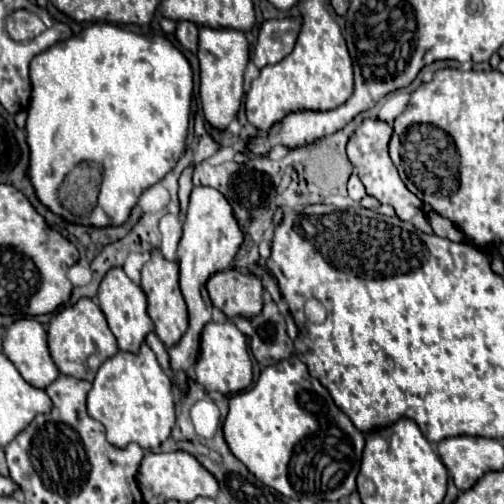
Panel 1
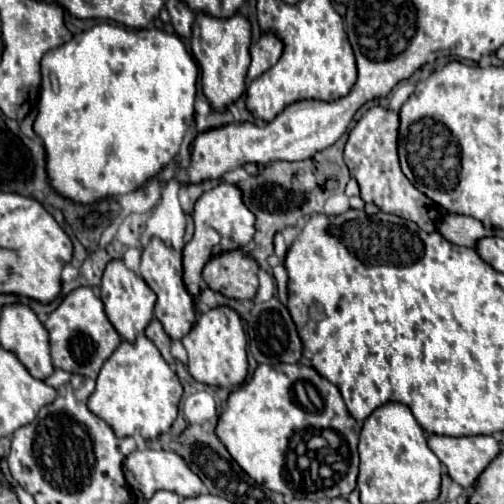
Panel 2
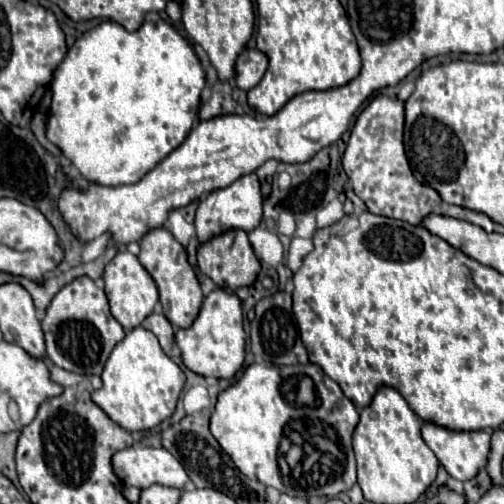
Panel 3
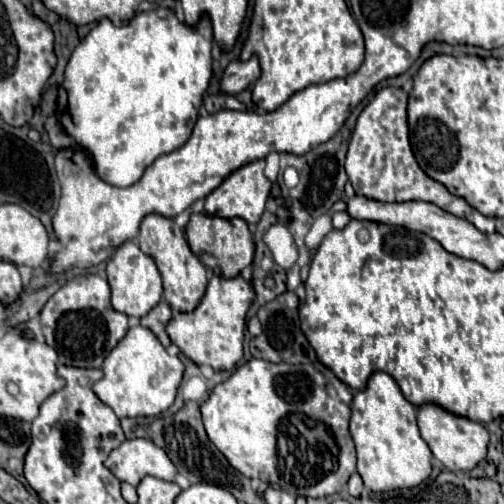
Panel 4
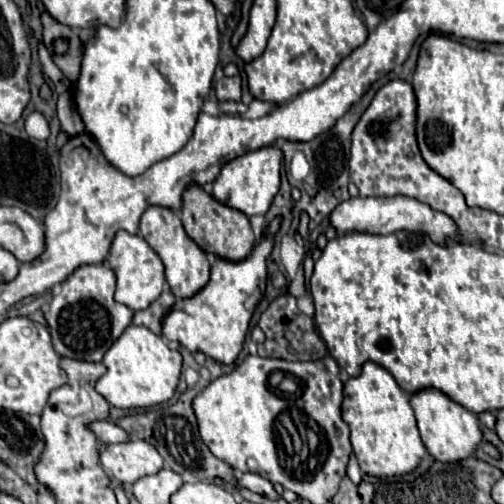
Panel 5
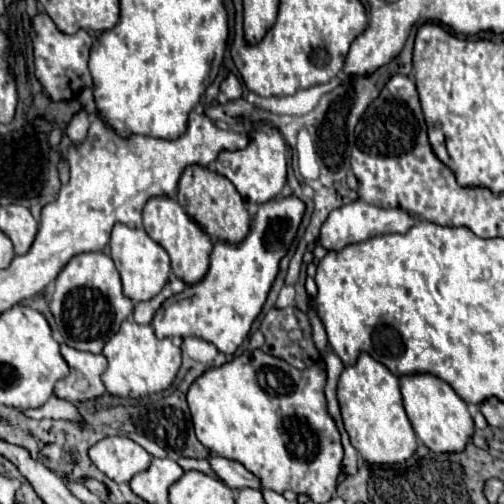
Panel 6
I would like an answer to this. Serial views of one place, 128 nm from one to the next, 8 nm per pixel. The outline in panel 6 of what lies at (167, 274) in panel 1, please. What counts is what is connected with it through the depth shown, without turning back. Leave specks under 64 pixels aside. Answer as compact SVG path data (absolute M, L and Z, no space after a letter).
M154 196L146 202L144 210L144 230L152 240L156 240L160 246L166 248L172 260L172 272L182 278L186 284L194 284L196 280L204 278L204 272L208 272L208 258L212 252L212 238L204 232L200 224L196 224L188 212L170 196Z

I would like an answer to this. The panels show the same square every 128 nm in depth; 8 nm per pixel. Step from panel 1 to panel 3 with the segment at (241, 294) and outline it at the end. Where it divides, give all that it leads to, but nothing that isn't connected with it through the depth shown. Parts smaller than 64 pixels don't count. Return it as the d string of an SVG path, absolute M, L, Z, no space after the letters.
M226 230L218 236L212 236L208 242L202 242L198 246L198 268L214 280L214 284L220 284L224 288L236 290L238 286L248 286L256 280L260 272L260 262L252 250L252 244L248 240L248 234L244 230Z

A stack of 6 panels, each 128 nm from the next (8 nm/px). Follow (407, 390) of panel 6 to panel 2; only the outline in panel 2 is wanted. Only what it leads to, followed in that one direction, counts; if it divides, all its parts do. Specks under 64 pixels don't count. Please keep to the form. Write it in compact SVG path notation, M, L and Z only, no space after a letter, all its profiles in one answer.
M428 434L428 446L448 468L460 486L472 486L486 466L498 456L500 444L494 436L440 436Z

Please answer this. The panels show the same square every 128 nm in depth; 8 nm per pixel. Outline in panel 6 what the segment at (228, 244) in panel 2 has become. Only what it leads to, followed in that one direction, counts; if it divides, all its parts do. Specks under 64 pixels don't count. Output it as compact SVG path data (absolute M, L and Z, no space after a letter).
M270 126L270 132L252 128L248 146L242 150L222 150L220 156L216 158L214 168L218 174L226 176L236 186L236 190L246 202L262 204L276 198L286 184L286 170L288 170L286 152L288 152L288 144L284 142L278 128Z

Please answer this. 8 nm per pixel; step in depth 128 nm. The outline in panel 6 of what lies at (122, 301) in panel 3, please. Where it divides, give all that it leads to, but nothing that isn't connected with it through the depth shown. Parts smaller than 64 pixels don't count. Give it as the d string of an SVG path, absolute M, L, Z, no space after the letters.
M116 224L112 230L112 236L110 236L110 256L116 264L116 270L120 272L124 294L132 302L146 302L146 300L154 298L170 276L168 252L158 242L154 242L144 232L144 228L130 228L126 224Z

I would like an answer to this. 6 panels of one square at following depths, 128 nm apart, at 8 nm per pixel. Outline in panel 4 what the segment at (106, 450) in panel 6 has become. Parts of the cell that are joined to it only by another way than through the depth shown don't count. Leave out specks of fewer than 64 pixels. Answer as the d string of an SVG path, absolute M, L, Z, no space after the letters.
M134 438L124 440L110 452L104 466L120 480L138 486L142 476L156 476L160 480L174 480L176 468L168 460L168 454L152 440Z

